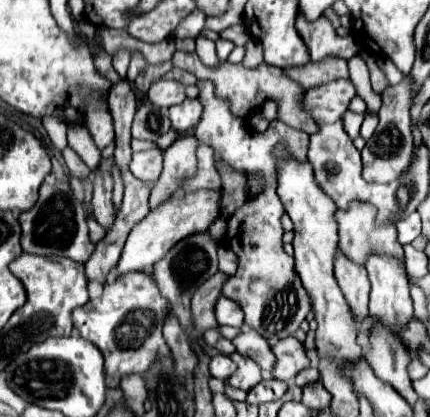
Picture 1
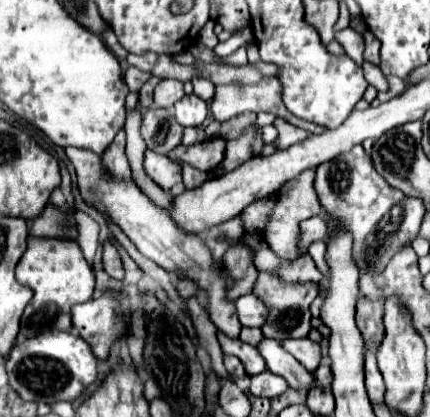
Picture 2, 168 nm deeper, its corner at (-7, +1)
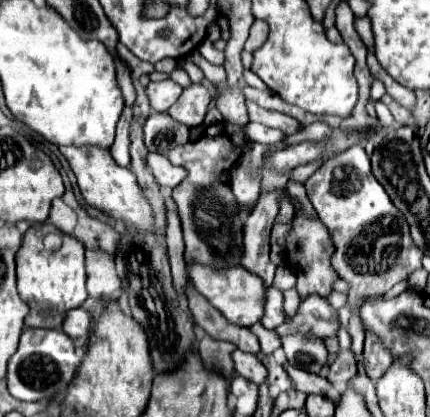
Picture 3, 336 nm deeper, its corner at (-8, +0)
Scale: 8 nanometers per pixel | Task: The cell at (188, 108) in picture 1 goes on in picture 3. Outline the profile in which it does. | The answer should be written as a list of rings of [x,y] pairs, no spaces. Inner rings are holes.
[[[190,85],[182,91],[178,101],[168,109],[168,115],[186,127],[198,127],[204,121],[204,115],[210,105],[210,93],[204,85]]]

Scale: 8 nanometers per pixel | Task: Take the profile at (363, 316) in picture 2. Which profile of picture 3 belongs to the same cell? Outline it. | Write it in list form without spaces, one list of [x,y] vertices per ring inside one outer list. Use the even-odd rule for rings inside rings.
[[[366,331],[366,343],[364,343],[364,373],[378,381],[380,375],[390,367],[392,363],[392,351],[386,347],[386,343],[372,331]]]

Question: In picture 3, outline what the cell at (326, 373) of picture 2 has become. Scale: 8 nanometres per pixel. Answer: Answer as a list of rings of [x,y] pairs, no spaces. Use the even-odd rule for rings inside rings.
[[[340,351],[336,361],[328,367],[328,381],[338,389],[344,391],[346,383],[358,373],[356,359],[352,359],[352,351]]]

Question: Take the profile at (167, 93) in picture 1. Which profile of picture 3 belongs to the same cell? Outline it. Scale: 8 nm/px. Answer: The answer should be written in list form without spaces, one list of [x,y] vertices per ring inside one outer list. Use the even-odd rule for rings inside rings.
[[[166,79],[160,83],[148,83],[146,93],[148,93],[150,105],[154,111],[168,111],[180,97],[182,87],[178,83],[174,83],[172,79]]]

